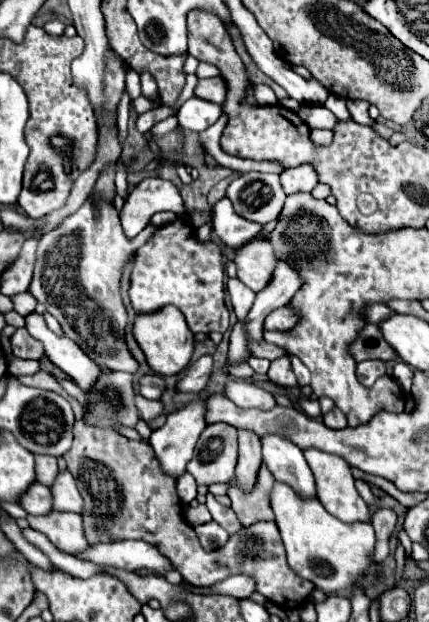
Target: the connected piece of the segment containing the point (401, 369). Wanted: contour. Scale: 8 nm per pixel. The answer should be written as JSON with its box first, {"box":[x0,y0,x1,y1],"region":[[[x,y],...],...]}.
{"box":[392,361,413,394],"region":[[[399,361],[393,368],[392,377],[405,394],[409,394],[412,386],[413,371],[403,361]]]}

